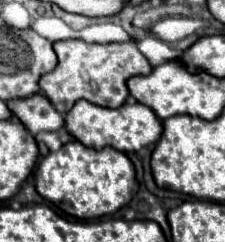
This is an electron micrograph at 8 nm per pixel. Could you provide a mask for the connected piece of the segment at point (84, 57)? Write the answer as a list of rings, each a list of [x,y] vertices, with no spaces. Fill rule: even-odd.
[[[66,39],[66,41],[56,41],[54,51],[58,55],[58,65],[48,75],[42,75],[38,85],[40,85],[40,93],[46,95],[48,101],[56,107],[56,111],[60,111],[62,115],[70,111],[78,99],[86,99],[102,107],[120,107],[128,99],[126,79],[132,75],[146,75],[152,71],[152,65],[140,53],[136,39],[128,39],[122,43],[106,43],[106,45],[86,43],[82,39]],[[88,81],[96,81],[98,93],[90,91]]]

